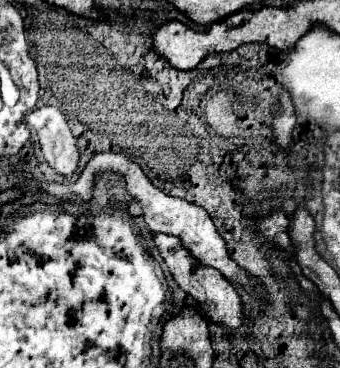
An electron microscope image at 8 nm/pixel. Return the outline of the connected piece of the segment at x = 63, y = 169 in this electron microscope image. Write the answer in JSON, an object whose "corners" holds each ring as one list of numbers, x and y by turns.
{"corners":[[42,106,26,116,26,124,38,134,46,162,58,174,72,176,78,164,78,148,64,114,56,106]]}

